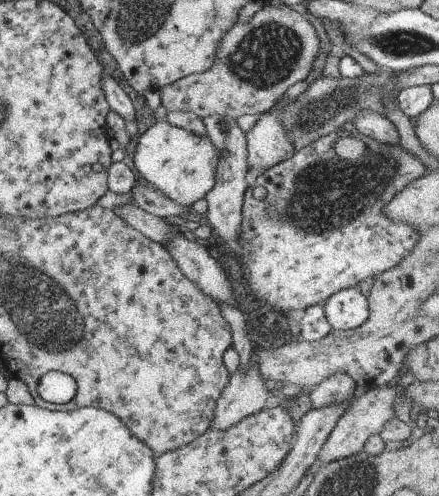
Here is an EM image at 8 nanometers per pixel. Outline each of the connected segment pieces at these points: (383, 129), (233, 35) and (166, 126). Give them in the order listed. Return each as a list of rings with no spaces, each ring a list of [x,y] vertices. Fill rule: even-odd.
[[[366,110],[366,112],[356,114],[353,123],[368,138],[376,139],[382,144],[392,144],[392,146],[400,145],[398,129],[388,117],[380,116],[380,114],[372,112],[372,110]]]
[[[268,5],[258,10],[250,22],[238,21],[224,34],[218,46],[216,60],[210,70],[189,74],[186,78],[161,88],[161,105],[168,112],[190,111],[201,119],[216,114],[228,115],[232,118],[239,118],[244,114],[263,115],[284,96],[284,92],[290,86],[310,76],[312,63],[319,53],[318,34],[305,15],[286,5]]]
[[[166,119],[158,121],[138,138],[138,147],[134,153],[136,170],[162,195],[187,207],[192,207],[200,199],[204,199],[206,194],[214,188],[218,162],[220,162],[220,150],[214,148],[207,134],[204,136],[194,134],[194,132],[171,125]]]

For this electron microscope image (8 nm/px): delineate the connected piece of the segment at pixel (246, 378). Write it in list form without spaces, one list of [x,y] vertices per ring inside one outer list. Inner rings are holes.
[[[254,353],[251,354],[251,362],[246,372],[238,369],[229,378],[229,383],[217,400],[210,428],[228,430],[243,418],[265,408],[269,391],[266,390],[266,380],[260,374]]]

